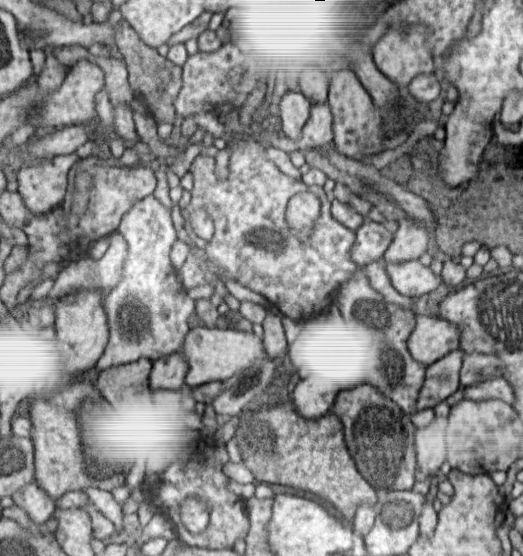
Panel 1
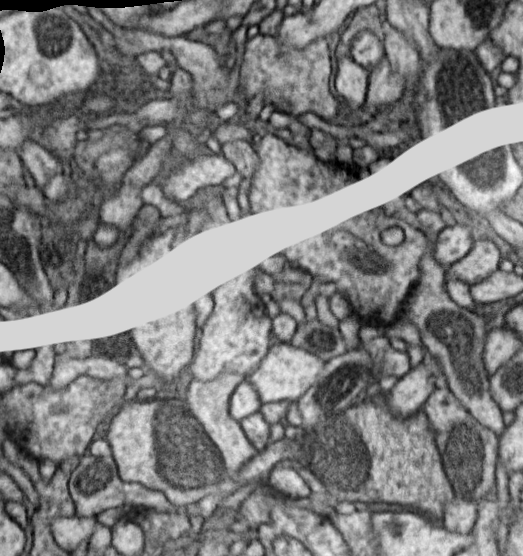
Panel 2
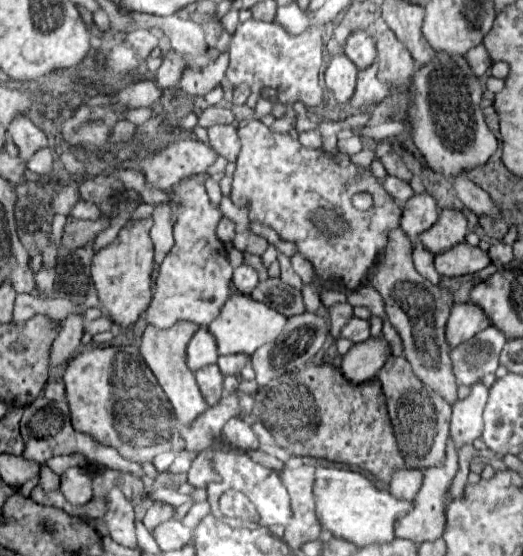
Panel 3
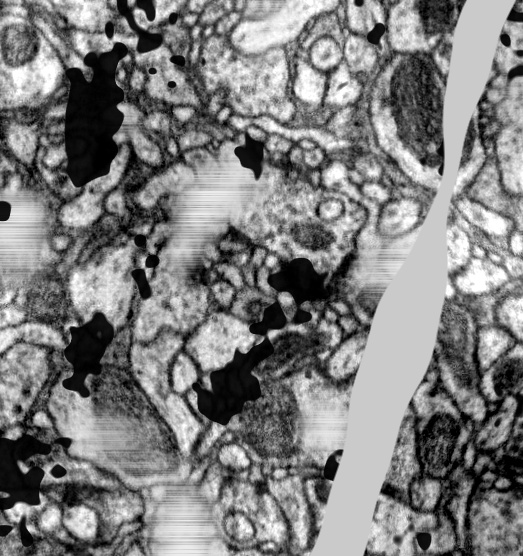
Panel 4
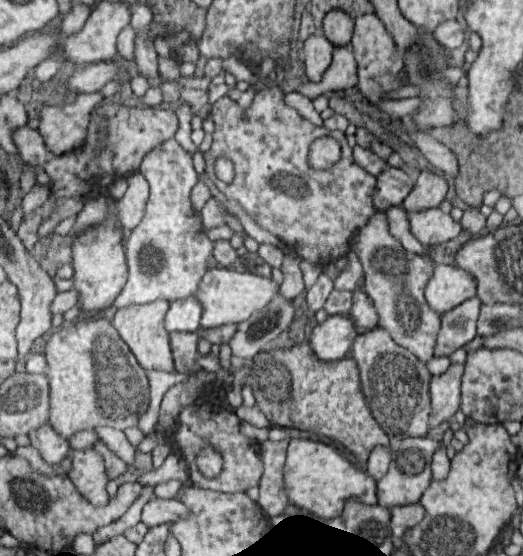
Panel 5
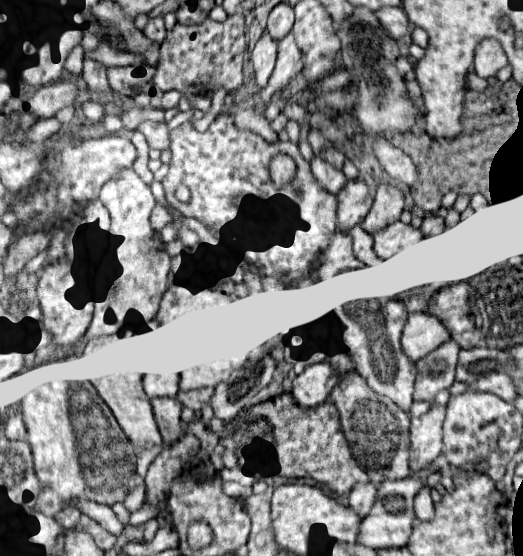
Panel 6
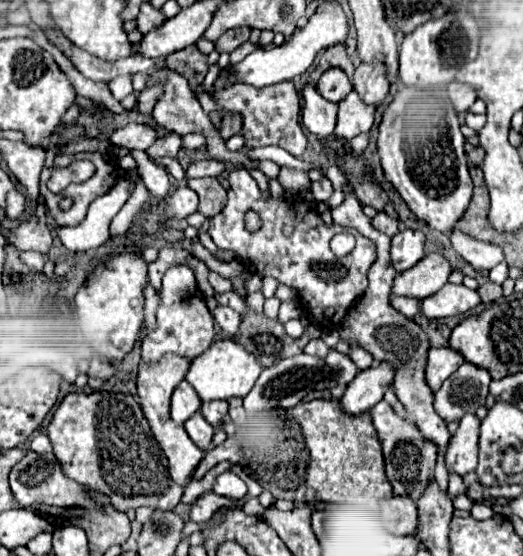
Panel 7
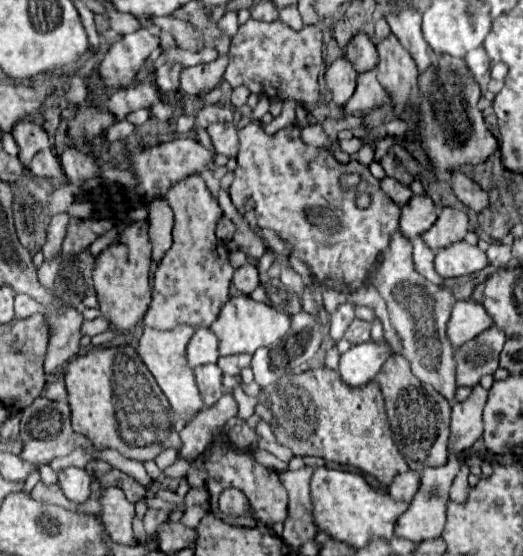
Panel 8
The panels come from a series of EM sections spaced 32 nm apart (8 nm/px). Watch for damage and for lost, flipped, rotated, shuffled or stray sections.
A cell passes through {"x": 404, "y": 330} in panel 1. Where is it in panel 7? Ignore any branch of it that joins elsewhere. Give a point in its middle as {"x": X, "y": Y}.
{"x": 390, "y": 337}

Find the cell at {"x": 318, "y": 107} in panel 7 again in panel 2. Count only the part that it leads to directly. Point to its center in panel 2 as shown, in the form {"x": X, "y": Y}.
{"x": 351, "y": 81}

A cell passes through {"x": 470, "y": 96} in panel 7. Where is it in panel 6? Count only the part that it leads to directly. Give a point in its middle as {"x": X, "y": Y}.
{"x": 395, "y": 21}

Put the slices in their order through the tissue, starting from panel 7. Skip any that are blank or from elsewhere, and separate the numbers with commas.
7, 4, 2, 3, 8, 6, 5, 1

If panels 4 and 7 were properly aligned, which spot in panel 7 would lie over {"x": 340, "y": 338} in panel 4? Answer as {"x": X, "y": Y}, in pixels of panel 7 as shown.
{"x": 353, "y": 374}

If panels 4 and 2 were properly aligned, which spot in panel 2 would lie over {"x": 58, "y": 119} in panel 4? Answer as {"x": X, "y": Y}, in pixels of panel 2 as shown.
{"x": 96, "y": 113}

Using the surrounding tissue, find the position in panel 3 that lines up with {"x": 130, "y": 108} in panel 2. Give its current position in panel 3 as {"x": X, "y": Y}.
{"x": 119, "y": 87}

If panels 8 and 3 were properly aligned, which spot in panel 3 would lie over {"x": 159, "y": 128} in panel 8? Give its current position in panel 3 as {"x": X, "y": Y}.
{"x": 159, "y": 128}

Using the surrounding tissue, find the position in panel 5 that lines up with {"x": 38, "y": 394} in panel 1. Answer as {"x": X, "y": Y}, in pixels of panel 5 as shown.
{"x": 55, "y": 332}

